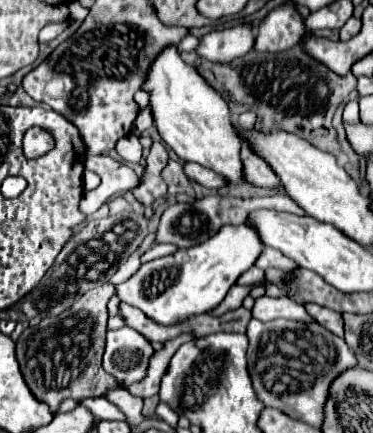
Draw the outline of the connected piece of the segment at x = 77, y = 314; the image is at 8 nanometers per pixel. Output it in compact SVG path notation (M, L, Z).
M110 283L98 285L86 291L72 307L62 311L58 317L46 317L36 327L28 327L16 341L16 359L20 363L22 377L30 387L32 395L50 407L56 415L64 399L76 403L88 397L104 397L110 387L118 387L116 379L102 369L102 353L106 343L106 321L108 321L108 299L114 295Z

